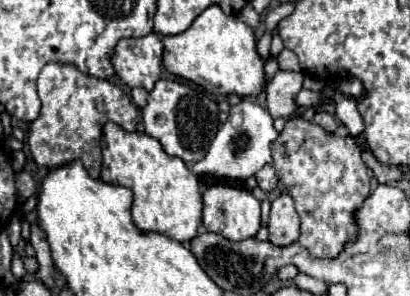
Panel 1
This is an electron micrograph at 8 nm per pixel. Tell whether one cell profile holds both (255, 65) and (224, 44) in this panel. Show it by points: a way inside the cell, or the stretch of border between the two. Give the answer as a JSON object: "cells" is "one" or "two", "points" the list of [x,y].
{"cells":"one","points":[[233,63]]}

